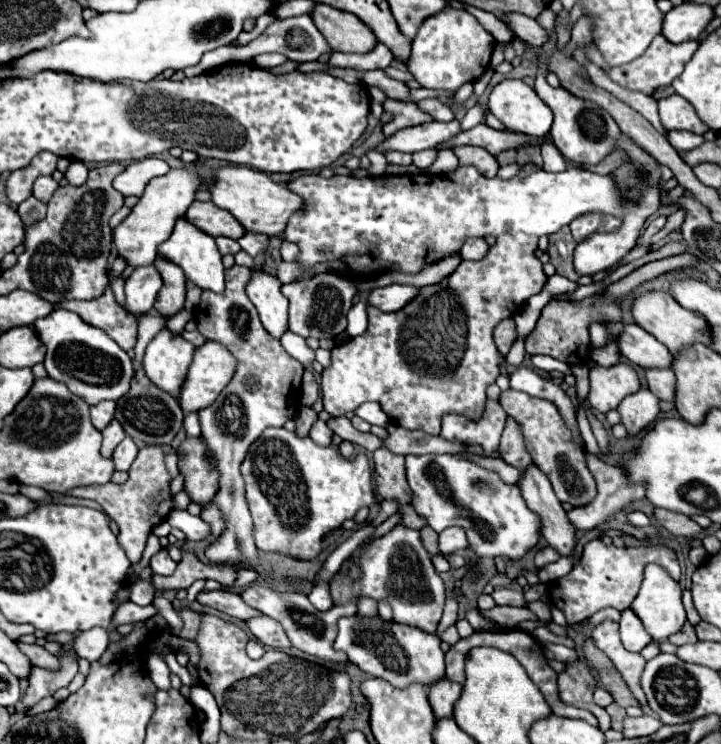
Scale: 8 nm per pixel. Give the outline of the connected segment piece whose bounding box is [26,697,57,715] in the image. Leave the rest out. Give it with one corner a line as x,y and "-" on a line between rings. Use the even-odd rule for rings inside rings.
46,697
34,705
34,707
27,710
26,713
29,713
29,715
36,715
38,713
50,711
50,709
53,709
56,705
57,701
53,697

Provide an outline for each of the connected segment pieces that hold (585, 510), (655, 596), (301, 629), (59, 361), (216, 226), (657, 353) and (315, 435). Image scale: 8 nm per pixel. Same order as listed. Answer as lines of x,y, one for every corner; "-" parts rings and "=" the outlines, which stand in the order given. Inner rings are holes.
586,453
586,461
588,461
588,469
590,473
594,475
596,479
596,485
598,485
598,495
592,503
588,503
586,507
574,507
567,512
568,521
576,527
576,529
596,529
598,525
610,521
620,509
628,507
632,501
640,501
644,499
644,487
642,485
636,485
636,487
630,487
626,485
626,479
624,479
624,471
616,471
614,465
602,461
600,457
592,455
592,453
=
656,563
646,565
640,591
638,591
636,599
632,601
632,609
642,619
646,631
656,641
668,639
672,633
676,633
686,623
686,611
684,611
684,605
682,605
682,589
680,589
678,581
672,579
670,573
=
252,585
248,589
244,589
240,593
240,597
244,601
248,601
250,607
258,609
260,613
268,615
268,617
274,617
286,631
288,639
292,641
294,647
310,653
310,655
316,655
320,659
330,659
330,661
340,661
340,663
346,663
348,659
344,657
344,653
336,653
332,649
332,641
336,639
336,633
338,633
338,619
340,617
352,617
356,615
358,607
348,603
348,605
340,605
340,607
332,607
328,611
318,611
312,607
312,603
308,601
306,595
302,593
292,593
292,591
276,591
276,589
270,589
268,585
=
54,309
48,317
38,319
34,323
34,329
48,349
44,359
48,377
64,383
74,395
82,397
88,405
96,405
104,399
118,401
128,393
130,379
134,377
132,359
116,345
114,339
108,337
108,333
88,325
86,321
82,321
82,317
66,309
=
194,201
188,207
188,213
184,217
188,217
188,221
192,225
196,225
198,229
202,229
204,233
208,233
212,237
224,235
230,239
240,239
246,233
244,227
228,211
220,209
212,201
208,201
208,203
=
636,323
626,325
616,343
624,357
644,369
670,369
674,363
674,355
668,347
=
318,419
312,426
309,436
318,445
327,447
331,444
333,431
326,425
325,421

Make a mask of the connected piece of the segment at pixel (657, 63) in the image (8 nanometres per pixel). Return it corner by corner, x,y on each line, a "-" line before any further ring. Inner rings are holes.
662,33
654,37
654,41
650,43
650,47
646,49
646,53
642,57
638,57
634,63
630,65
622,65
622,67
608,67
604,69
604,73
618,85
632,89
632,91
640,91
644,95
652,95
656,89
670,85
684,69
684,65
690,61
690,57
694,55
694,51
698,49
698,41
684,41
684,43
670,43

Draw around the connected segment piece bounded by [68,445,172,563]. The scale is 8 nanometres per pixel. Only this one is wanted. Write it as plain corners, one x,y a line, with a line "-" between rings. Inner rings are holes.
146,445
140,449
138,457
134,459
130,467
130,479
124,485
90,485
90,487
76,487
68,495
72,497
84,497
100,503
102,511
114,519
120,527
118,541
128,553
128,559
132,563
138,563
146,545
146,537
152,531
154,525
166,519
166,515
172,509
172,495
170,495
170,475
164,465
164,453
158,445

